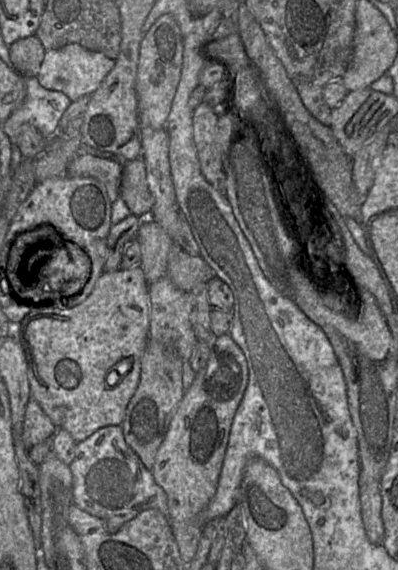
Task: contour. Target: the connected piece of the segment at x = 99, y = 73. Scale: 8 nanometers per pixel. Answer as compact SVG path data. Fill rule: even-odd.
M73 43L46 51L37 79L43 88L61 92L74 102L96 91L114 65L115 60L103 53L91 51Z

